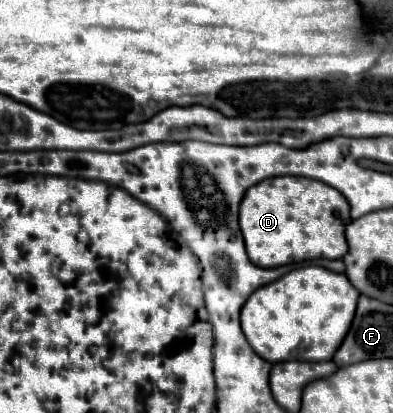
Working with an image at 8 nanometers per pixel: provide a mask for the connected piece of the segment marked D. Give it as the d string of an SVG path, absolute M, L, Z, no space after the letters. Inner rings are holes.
M271 177L257 185L253 185L239 207L239 227L245 237L247 255L259 267L279 267L287 263L301 263L311 259L341 259L347 253L345 241L345 225L351 221L349 205L345 197L321 181L305 179L305 177Z

